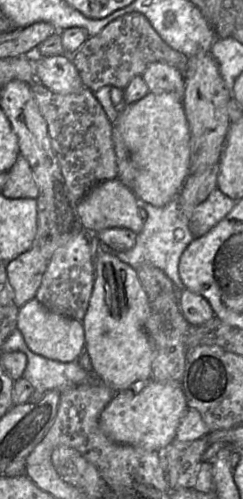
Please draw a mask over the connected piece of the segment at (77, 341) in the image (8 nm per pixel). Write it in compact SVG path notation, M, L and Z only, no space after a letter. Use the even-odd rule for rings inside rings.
M36 298L19 308L17 328L30 350L47 359L64 363L72 362L77 360L85 349L82 322L49 311Z

